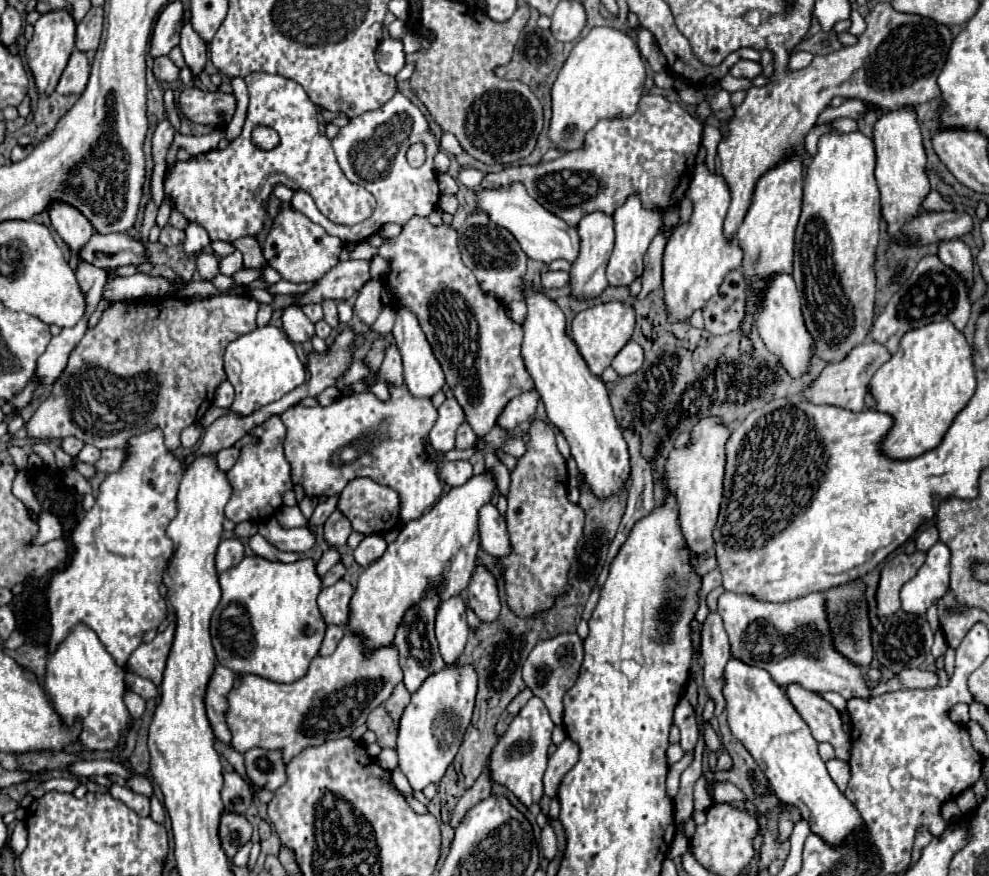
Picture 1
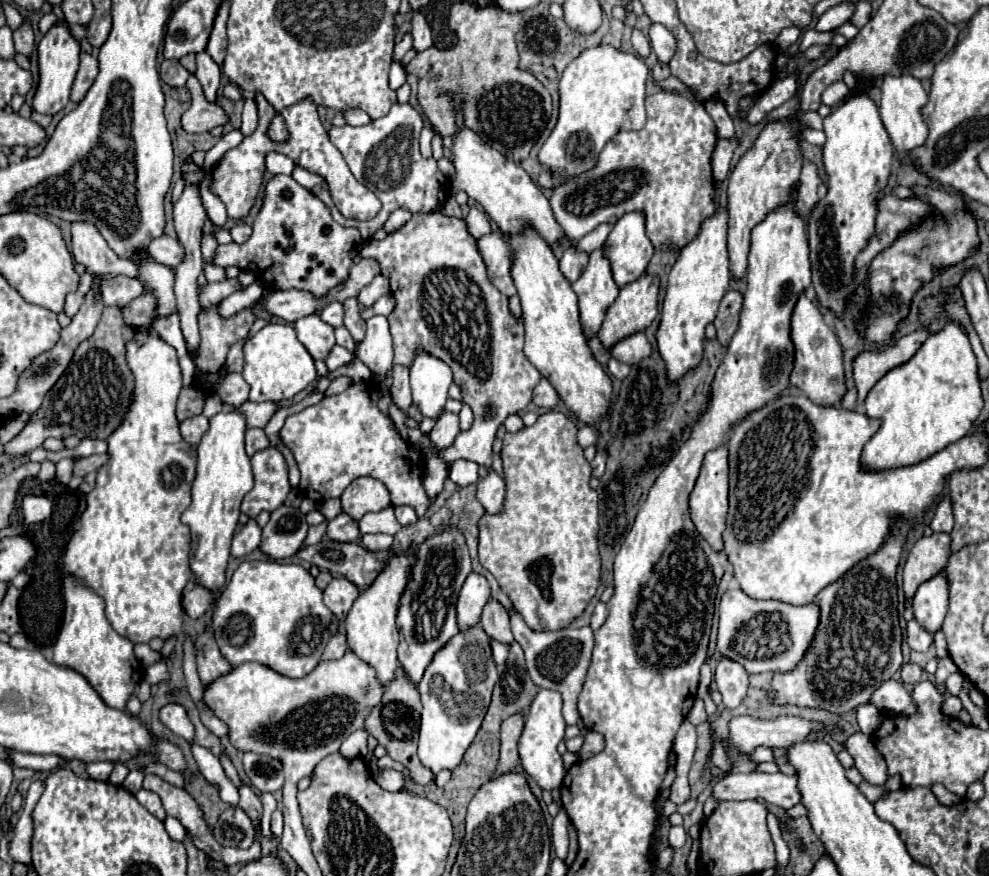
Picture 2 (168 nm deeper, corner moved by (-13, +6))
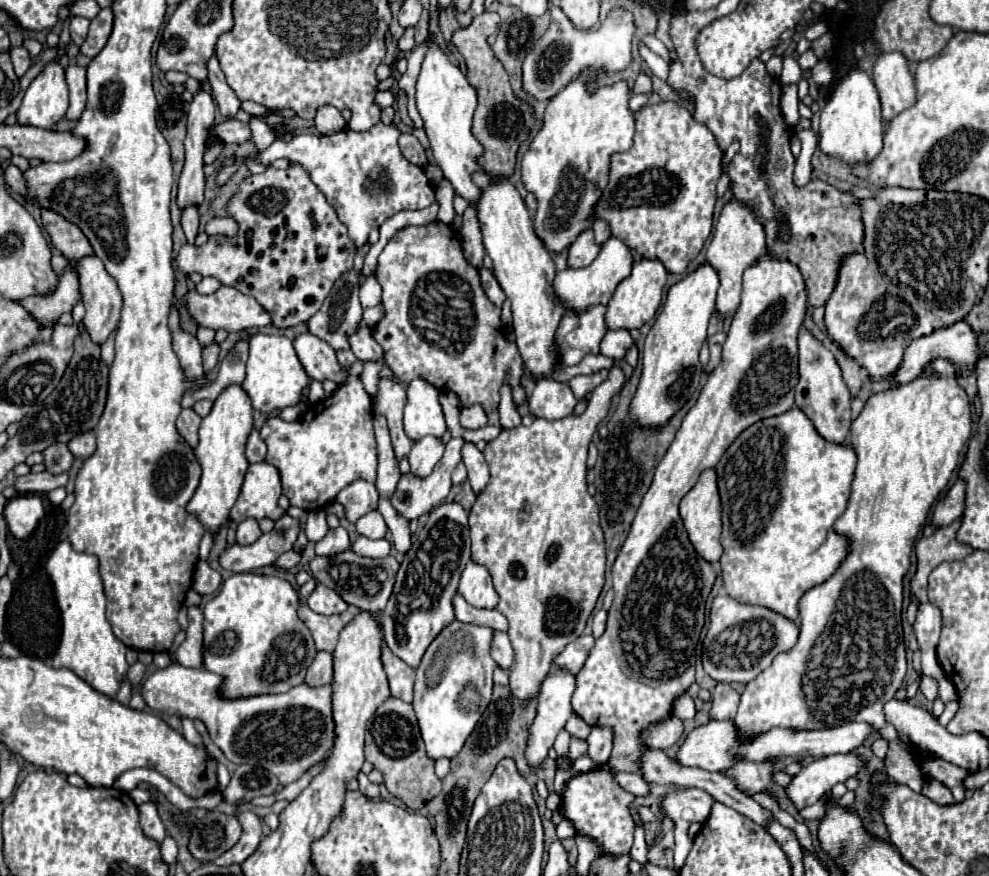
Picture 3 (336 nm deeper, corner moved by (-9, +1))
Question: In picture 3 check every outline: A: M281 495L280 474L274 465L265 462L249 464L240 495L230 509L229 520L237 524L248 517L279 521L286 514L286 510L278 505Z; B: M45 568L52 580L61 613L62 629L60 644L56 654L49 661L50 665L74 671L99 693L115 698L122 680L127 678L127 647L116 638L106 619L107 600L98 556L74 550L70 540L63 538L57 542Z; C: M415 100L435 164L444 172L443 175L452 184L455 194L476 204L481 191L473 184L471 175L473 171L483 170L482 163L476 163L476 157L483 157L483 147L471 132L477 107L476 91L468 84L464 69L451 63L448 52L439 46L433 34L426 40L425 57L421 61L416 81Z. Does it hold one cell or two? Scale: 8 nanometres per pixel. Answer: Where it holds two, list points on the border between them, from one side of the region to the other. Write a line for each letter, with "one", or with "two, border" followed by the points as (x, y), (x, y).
A: one
B: one
C: one

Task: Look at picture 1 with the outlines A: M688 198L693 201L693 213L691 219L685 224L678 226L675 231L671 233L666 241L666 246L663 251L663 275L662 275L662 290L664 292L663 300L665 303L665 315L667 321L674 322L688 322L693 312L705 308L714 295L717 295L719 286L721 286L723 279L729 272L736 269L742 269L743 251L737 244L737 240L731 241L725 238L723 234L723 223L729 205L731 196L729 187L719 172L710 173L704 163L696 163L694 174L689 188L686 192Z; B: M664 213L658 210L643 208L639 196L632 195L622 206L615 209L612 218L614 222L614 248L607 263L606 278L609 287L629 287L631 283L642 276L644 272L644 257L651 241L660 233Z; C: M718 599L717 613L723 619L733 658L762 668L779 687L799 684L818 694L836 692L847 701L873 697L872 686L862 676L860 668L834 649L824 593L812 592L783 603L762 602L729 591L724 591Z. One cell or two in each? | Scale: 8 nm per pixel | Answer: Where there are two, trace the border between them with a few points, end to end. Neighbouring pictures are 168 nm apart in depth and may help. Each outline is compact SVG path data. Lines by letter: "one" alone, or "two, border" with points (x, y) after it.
A: one
B: one
C: one

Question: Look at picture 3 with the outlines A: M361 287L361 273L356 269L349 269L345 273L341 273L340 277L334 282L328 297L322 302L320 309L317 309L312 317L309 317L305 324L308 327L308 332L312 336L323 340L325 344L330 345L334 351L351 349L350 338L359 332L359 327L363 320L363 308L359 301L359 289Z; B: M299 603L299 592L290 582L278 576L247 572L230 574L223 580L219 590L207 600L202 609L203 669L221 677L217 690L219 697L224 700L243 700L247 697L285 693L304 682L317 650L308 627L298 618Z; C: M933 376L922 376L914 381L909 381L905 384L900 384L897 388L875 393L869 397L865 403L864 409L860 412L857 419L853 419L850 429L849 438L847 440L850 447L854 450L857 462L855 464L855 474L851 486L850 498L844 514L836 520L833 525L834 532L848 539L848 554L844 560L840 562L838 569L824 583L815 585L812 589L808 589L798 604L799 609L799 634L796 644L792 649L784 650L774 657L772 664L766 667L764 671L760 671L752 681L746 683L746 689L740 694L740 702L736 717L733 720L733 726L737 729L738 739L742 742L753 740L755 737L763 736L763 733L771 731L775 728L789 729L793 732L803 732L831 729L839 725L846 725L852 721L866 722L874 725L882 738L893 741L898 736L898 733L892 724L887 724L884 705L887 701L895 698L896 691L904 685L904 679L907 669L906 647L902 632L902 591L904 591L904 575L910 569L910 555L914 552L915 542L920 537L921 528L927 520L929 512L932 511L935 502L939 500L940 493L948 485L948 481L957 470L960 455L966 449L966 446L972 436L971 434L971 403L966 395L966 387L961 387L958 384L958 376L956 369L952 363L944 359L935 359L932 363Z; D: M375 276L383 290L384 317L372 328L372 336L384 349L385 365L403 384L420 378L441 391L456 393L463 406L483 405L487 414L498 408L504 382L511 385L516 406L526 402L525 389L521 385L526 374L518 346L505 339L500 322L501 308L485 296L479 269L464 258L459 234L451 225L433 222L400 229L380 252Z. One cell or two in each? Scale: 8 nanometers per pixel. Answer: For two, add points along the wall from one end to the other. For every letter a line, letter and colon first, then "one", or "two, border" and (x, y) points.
A: one
B: one
C: one
D: one

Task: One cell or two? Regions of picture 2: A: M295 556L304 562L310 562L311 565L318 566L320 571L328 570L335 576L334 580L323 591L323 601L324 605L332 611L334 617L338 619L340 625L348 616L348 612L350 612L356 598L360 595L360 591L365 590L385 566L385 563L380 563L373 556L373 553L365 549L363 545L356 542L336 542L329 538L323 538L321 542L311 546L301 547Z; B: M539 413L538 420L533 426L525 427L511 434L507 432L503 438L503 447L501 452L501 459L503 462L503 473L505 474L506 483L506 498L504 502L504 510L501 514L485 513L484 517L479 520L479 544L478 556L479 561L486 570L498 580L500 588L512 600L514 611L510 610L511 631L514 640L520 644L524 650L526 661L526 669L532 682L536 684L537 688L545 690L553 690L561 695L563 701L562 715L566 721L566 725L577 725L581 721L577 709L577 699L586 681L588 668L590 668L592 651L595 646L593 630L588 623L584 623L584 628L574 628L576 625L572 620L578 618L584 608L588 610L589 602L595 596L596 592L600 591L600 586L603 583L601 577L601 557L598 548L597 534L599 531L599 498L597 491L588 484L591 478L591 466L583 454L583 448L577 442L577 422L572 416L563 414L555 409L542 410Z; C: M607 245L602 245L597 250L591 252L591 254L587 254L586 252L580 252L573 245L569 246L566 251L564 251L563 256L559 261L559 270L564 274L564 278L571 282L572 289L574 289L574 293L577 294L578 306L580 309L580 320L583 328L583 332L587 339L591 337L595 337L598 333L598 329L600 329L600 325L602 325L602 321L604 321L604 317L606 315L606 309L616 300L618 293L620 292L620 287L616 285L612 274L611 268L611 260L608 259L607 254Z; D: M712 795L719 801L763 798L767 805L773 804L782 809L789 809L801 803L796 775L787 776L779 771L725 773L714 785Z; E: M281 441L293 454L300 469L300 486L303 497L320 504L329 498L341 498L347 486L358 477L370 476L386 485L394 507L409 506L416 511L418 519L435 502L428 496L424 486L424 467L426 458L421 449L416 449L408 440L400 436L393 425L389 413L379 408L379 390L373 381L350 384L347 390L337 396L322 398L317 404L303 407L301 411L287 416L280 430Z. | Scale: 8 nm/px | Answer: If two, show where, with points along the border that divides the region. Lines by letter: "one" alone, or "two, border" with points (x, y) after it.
A: two, border (335, 577), (340, 575), (349, 579), (360, 590)
B: two, border (513, 611), (516, 611), (533, 629), (537, 630), (555, 630), (568, 624), (571, 625)
C: two, border (589, 255), (581, 274), (571, 283)
D: one
E: one

